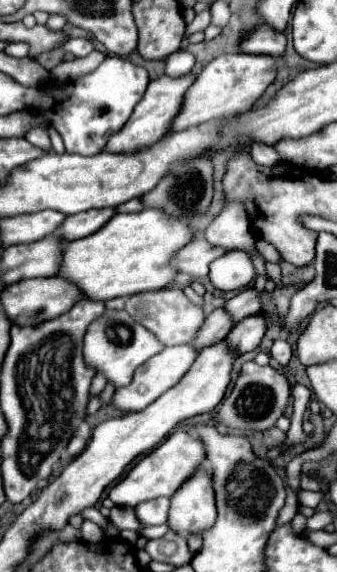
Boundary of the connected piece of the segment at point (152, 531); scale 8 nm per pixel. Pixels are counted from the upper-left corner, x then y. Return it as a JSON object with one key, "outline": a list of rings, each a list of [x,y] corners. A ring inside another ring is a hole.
{"outline":[[[161,524],[161,526],[147,526],[147,528],[141,528],[141,536],[147,538],[147,540],[153,540],[153,538],[161,538],[167,530],[169,530],[167,524]]]}

